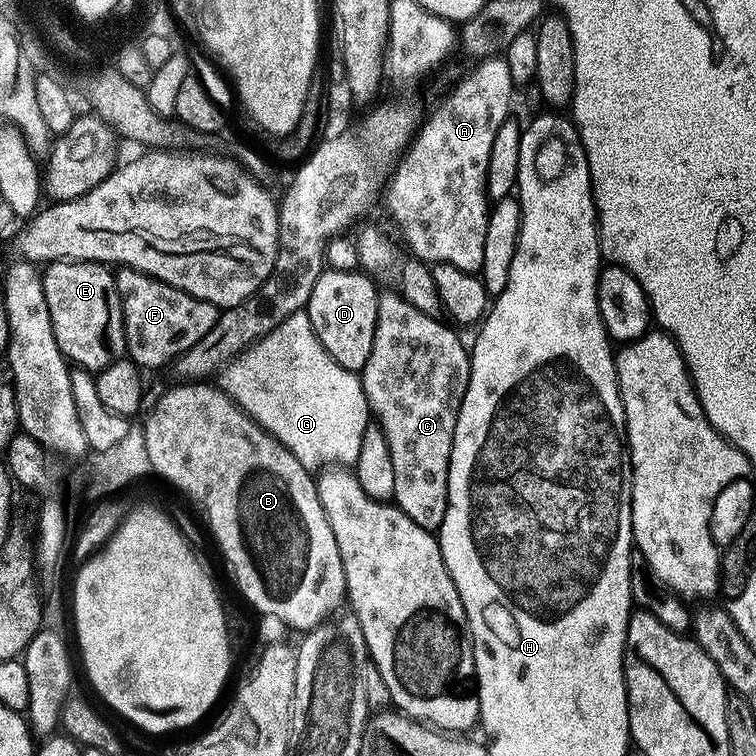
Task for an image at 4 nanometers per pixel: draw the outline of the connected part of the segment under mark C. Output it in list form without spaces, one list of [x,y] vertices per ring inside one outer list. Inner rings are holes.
[[[402,258],[397,260],[396,264],[392,264],[394,272],[394,280],[396,284],[398,296],[396,294],[381,293],[378,309],[378,322],[376,323],[374,343],[371,346],[370,358],[360,373],[362,379],[363,390],[369,403],[369,408],[373,417],[377,420],[378,426],[384,434],[384,438],[389,448],[389,456],[391,458],[392,467],[394,469],[394,504],[401,512],[405,512],[420,528],[425,528],[433,534],[439,533],[442,522],[446,518],[446,510],[448,509],[448,471],[450,470],[450,462],[452,461],[452,451],[454,450],[454,434],[458,426],[458,418],[460,417],[460,404],[464,401],[464,395],[468,389],[468,383],[472,377],[472,354],[469,345],[464,345],[464,340],[455,332],[455,327],[447,328],[442,321],[436,320],[428,315],[439,311],[440,303],[437,294],[437,286],[435,283],[435,273],[433,269],[425,261],[417,261],[417,266],[408,264]],[[408,284],[424,284],[424,288],[408,288]]]

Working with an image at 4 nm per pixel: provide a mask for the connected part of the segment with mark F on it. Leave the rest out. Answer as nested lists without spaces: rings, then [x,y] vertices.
[[[123,267],[115,273],[114,279],[124,314],[123,347],[128,348],[127,359],[141,370],[164,368],[168,363],[179,361],[220,325],[221,309],[180,288]]]

